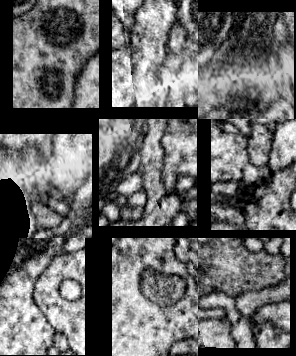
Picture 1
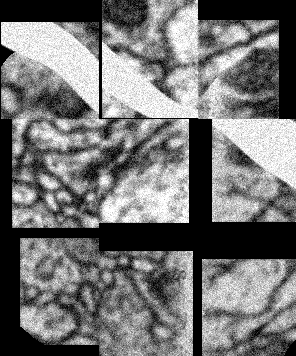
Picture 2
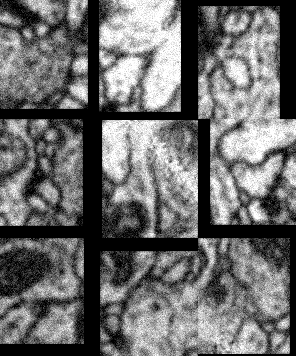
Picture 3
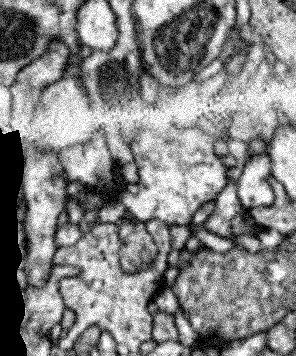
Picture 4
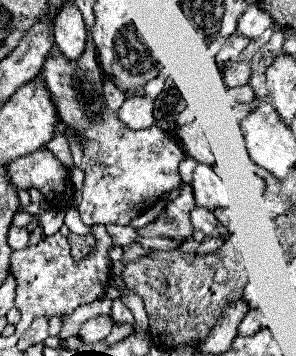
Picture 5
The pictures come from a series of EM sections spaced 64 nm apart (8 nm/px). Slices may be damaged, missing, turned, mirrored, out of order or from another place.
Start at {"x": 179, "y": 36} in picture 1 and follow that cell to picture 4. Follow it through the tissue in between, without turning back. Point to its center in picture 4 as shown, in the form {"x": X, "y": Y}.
{"x": 150, "y": 86}

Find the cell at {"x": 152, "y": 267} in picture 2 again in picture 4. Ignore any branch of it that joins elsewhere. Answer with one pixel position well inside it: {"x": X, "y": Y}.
{"x": 207, "y": 210}

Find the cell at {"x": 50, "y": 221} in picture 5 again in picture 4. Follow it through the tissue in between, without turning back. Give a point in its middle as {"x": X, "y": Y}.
{"x": 111, "y": 212}

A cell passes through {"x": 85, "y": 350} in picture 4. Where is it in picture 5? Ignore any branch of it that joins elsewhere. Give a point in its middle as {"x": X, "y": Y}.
{"x": 36, "y": 334}

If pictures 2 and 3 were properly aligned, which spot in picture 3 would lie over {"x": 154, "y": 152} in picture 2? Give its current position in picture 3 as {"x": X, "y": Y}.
{"x": 153, "y": 293}

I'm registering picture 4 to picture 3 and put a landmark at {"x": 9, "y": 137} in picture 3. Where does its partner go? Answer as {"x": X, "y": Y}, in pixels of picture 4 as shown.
{"x": 149, "y": 245}

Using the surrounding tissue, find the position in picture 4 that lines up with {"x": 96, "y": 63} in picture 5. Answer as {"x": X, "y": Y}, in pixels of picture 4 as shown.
{"x": 131, "y": 62}

